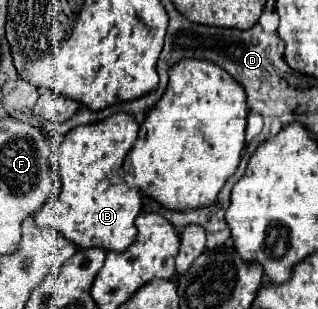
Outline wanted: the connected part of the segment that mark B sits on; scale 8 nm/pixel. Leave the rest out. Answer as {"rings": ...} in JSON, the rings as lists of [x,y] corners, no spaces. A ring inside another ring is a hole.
{"rings":[[[118,112],[110,118],[98,122],[98,124],[86,124],[70,130],[60,146],[58,152],[58,174],[62,182],[62,190],[58,196],[48,198],[44,206],[34,214],[34,222],[40,228],[54,228],[60,236],[64,236],[68,242],[72,242],[76,248],[104,248],[110,252],[124,252],[134,240],[136,240],[136,226],[134,220],[140,214],[142,200],[140,192],[134,188],[128,188],[124,184],[124,172],[122,164],[126,154],[132,150],[134,140],[138,136],[138,124],[132,114]]]}

